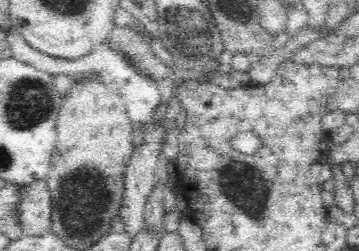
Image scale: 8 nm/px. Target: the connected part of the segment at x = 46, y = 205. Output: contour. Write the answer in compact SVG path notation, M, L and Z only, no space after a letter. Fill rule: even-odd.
M38 180L23 186L21 208L21 221L27 234L37 235L51 231L53 197L46 180Z

